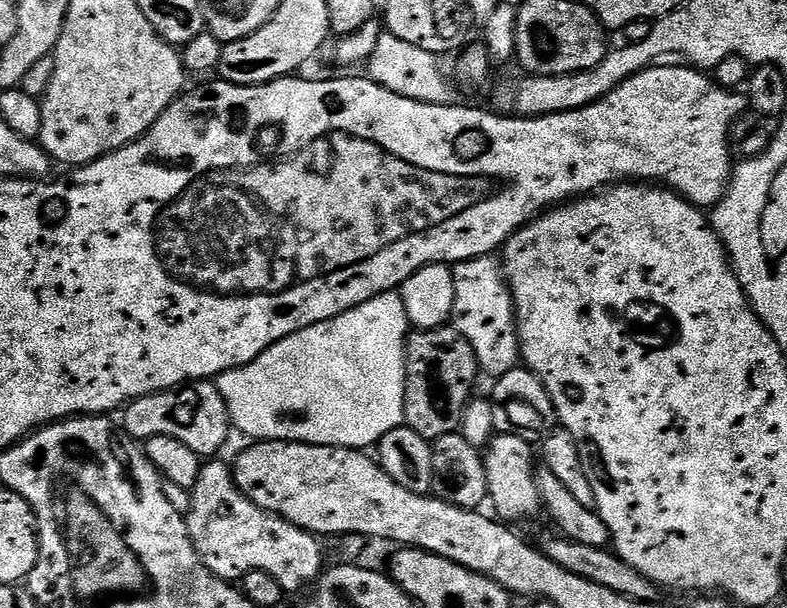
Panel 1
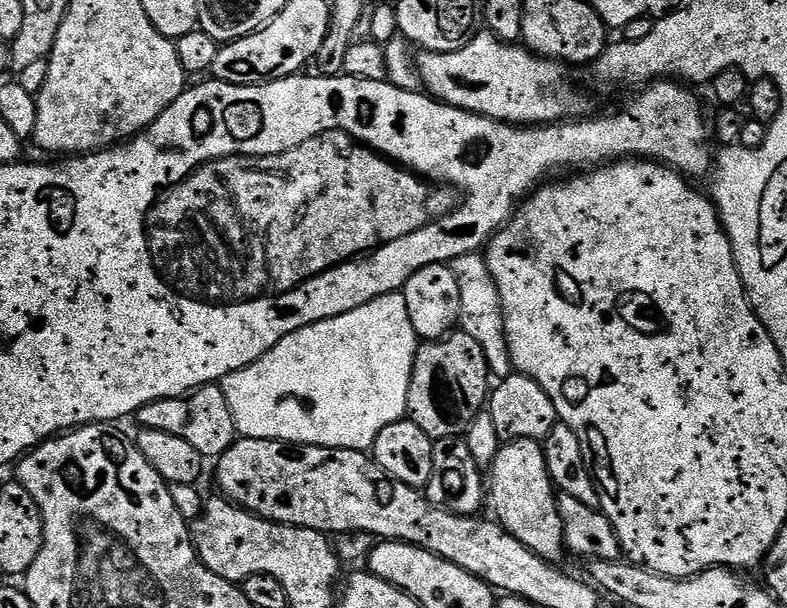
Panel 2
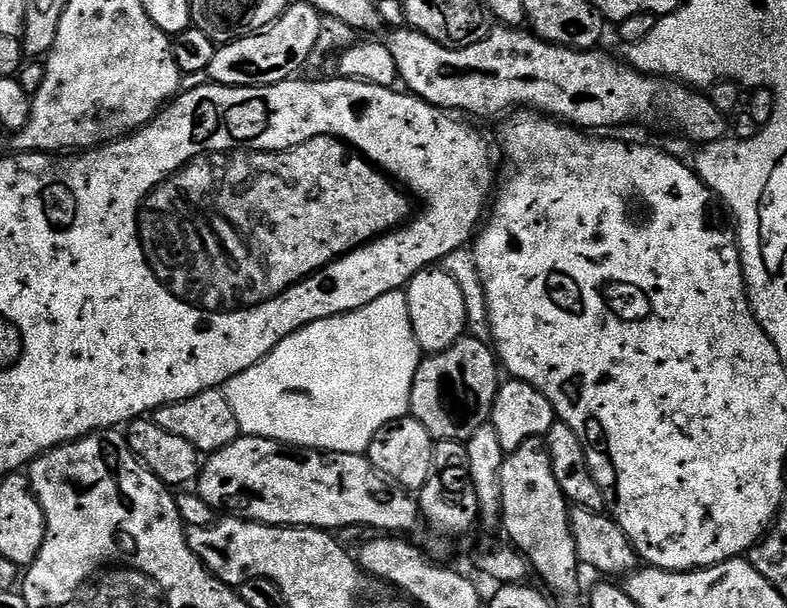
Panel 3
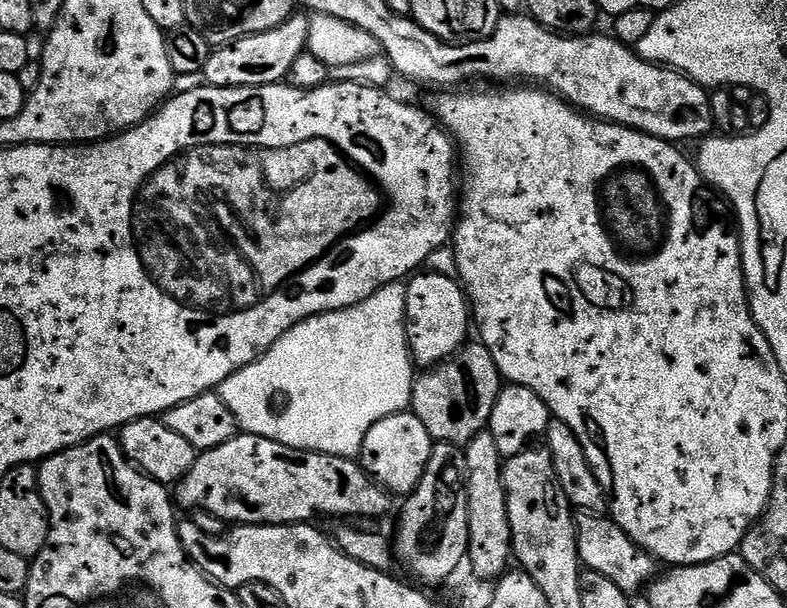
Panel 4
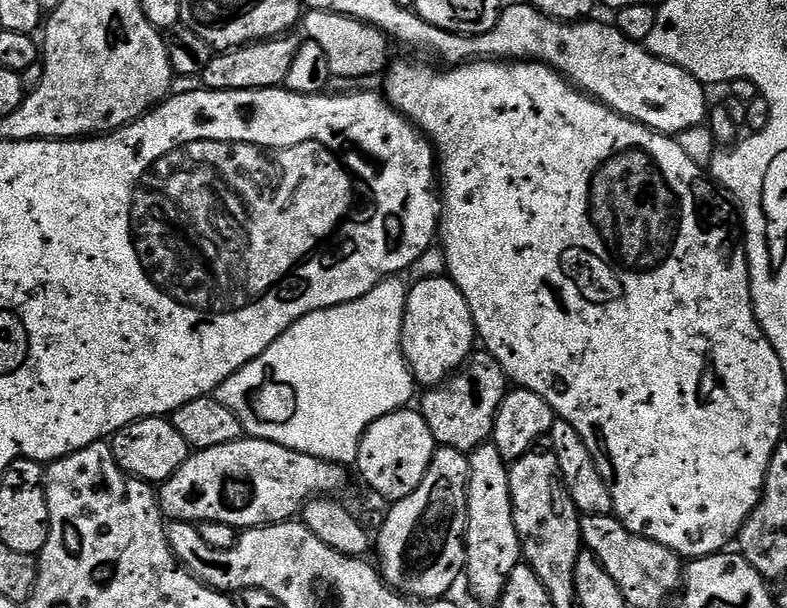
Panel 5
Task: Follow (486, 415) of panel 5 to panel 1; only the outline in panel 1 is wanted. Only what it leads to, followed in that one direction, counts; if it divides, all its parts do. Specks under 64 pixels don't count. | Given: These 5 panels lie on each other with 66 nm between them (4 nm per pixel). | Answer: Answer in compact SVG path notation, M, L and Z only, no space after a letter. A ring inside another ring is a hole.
M457 328L416 330L408 337L404 350L404 424L422 438L435 442L451 432L459 432L466 406L474 398L472 387L481 375L474 346L462 338Z

